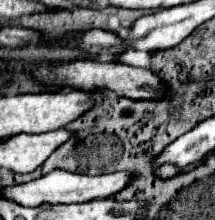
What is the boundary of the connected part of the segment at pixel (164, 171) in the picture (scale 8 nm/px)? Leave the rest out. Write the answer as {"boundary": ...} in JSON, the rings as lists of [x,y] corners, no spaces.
{"boundary":[[[161,164],[161,166],[157,166],[157,168],[153,170],[153,174],[155,174],[157,178],[161,178],[161,180],[175,178],[175,176],[179,176],[179,174],[183,174],[183,172],[187,172],[187,168],[179,168],[179,166],[175,166],[175,164]]]}

